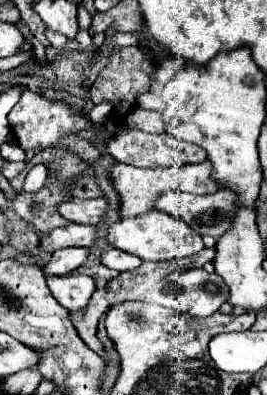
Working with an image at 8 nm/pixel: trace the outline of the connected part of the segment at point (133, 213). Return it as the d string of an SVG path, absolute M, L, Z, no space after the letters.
M117 163L111 171L113 185L117 187L121 195L121 217L137 217L153 211L153 199L165 191L181 189L189 193L213 193L221 189L221 183L215 183L211 179L211 163L201 163L201 165L181 165L181 167L167 167L167 169L141 169L141 167L131 167Z

